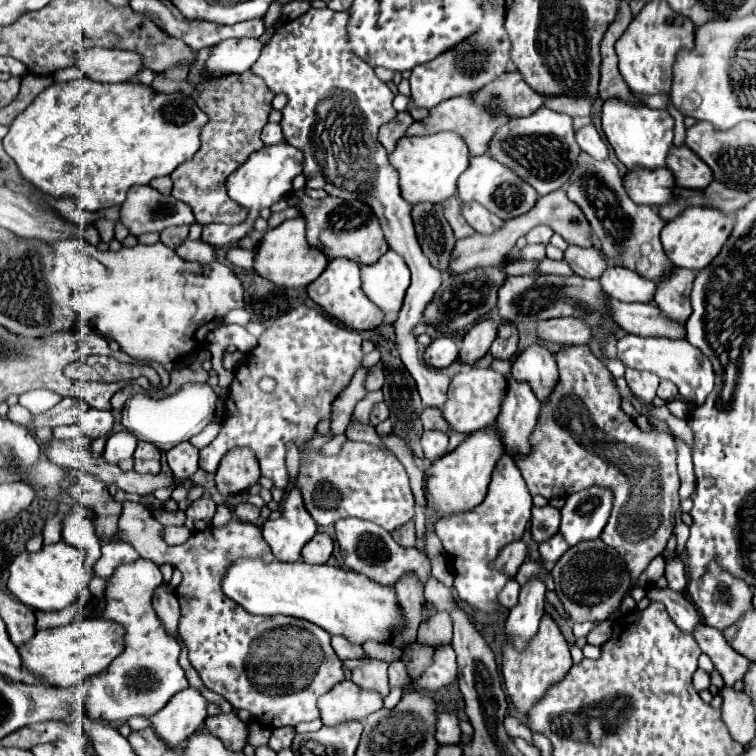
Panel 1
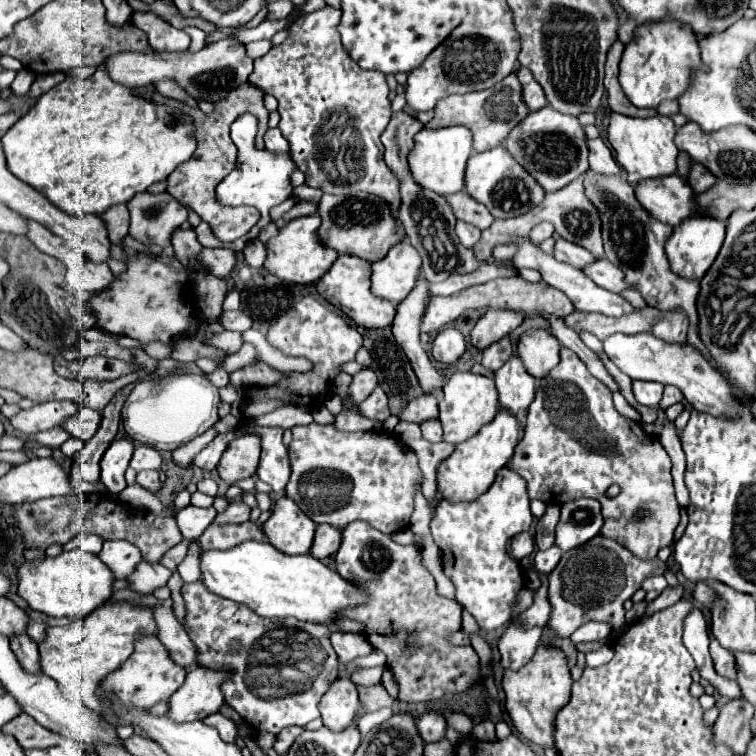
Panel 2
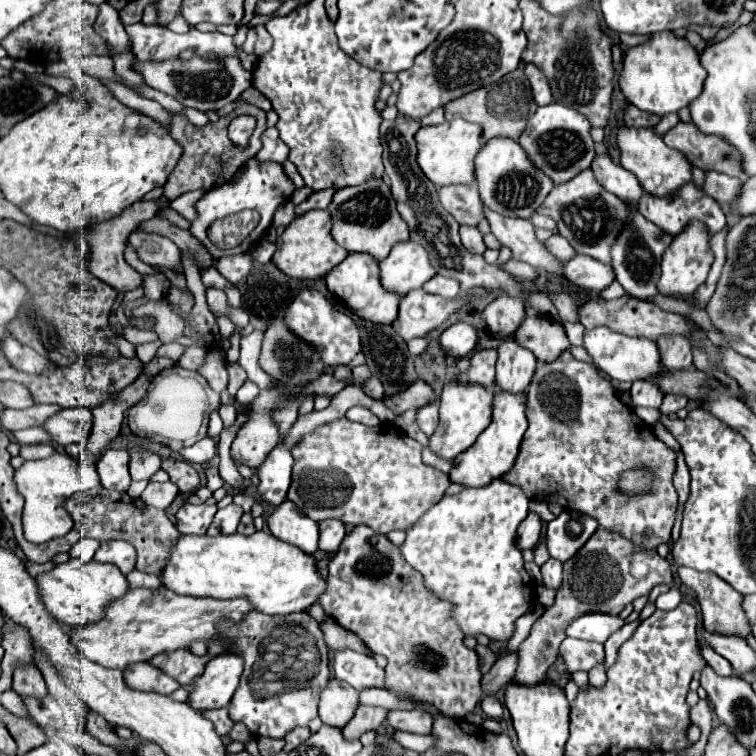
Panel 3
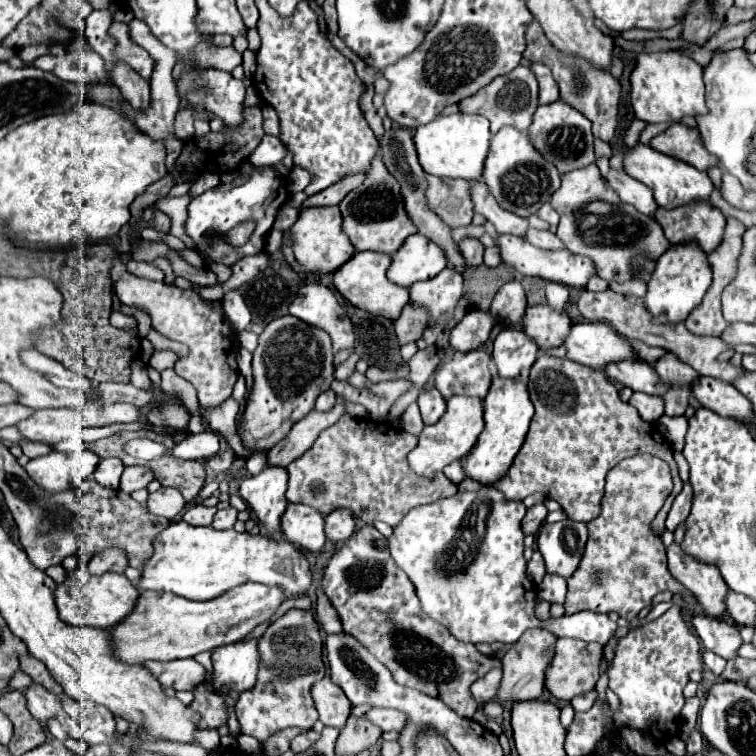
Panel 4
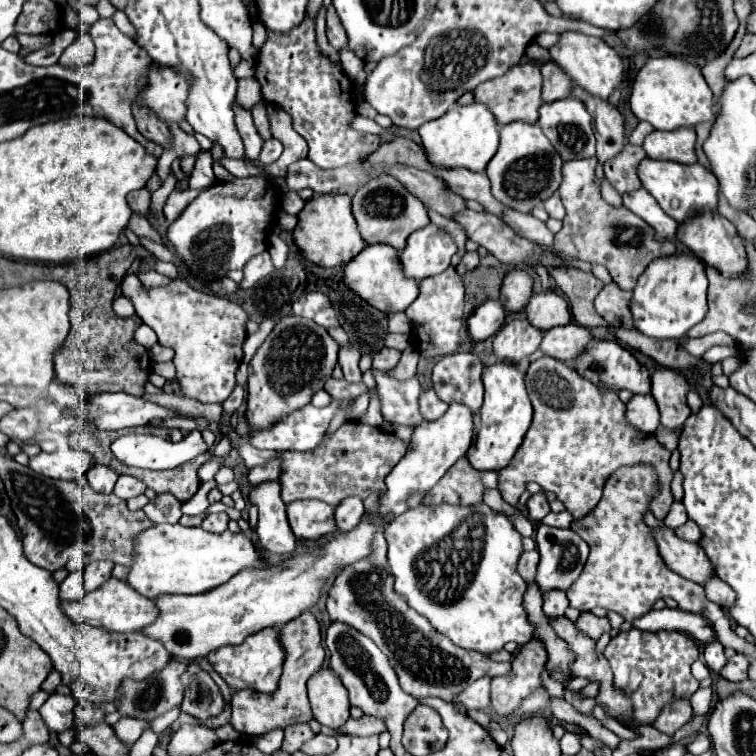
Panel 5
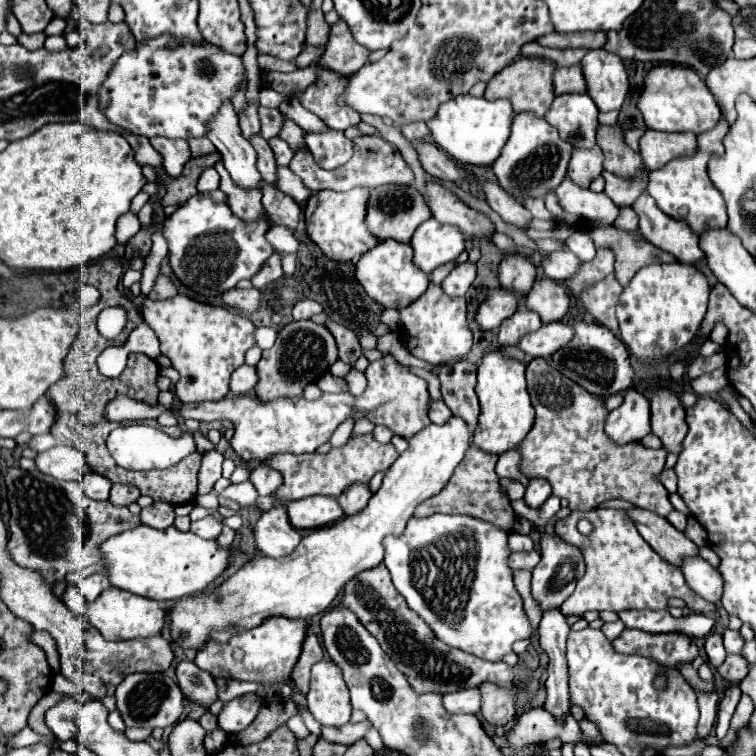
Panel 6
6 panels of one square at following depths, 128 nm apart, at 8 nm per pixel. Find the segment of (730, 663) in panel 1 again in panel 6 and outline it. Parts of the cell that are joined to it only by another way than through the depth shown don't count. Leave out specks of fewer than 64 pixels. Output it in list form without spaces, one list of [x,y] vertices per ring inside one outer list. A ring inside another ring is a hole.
[[[710,634],[706,638],[706,644],[704,644],[704,650],[708,654],[708,662],[712,668],[718,668],[724,658],[726,658],[726,650],[724,650],[724,644],[722,644],[722,636],[720,634]]]

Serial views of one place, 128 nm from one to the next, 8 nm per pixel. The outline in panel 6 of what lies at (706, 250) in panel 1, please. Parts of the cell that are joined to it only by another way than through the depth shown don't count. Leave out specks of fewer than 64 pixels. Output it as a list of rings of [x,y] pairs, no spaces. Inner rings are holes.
[[[672,262],[644,266],[624,288],[616,306],[622,342],[632,354],[652,364],[678,352],[694,340],[708,308],[708,294],[708,280],[694,264]]]

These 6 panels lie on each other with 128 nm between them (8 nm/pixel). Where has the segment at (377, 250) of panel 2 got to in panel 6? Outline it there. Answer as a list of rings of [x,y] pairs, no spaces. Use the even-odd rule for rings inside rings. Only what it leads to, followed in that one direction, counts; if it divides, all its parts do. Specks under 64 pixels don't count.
[[[386,184],[380,188],[370,190],[368,198],[368,212],[366,212],[366,226],[368,230],[378,238],[378,240],[398,240],[398,242],[410,242],[414,230],[432,218],[430,208],[426,206],[424,196],[414,188],[414,186],[396,186],[396,184]]]

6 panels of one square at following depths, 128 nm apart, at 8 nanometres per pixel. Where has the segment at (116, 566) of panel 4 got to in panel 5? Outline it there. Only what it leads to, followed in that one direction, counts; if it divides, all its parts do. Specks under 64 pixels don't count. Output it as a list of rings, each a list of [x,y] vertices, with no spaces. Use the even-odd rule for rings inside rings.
[[[100,560],[100,562],[88,562],[84,566],[84,590],[96,590],[100,588],[110,576],[112,576],[114,564],[110,560]]]

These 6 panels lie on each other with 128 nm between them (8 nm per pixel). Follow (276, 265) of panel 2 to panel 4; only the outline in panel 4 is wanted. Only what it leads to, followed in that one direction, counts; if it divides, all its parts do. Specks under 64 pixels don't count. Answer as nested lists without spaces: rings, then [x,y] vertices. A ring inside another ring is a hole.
[[[336,206],[300,210],[298,220],[286,232],[286,238],[288,238],[286,242],[292,242],[292,244],[282,244],[284,260],[290,264],[290,268],[296,272],[326,274],[326,272],[338,270],[344,262],[348,262],[356,250],[352,248],[352,242],[348,240],[348,236],[344,236],[340,222],[342,222],[342,216]]]

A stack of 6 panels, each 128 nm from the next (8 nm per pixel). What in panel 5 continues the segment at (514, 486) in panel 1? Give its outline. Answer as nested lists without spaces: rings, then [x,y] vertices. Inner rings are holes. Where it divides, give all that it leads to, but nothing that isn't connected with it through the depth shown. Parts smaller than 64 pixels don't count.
[[[484,502],[476,504],[476,506],[452,506],[452,504],[436,504],[436,506],[428,506],[428,504],[422,504],[418,508],[410,508],[408,512],[400,514],[394,522],[390,522],[384,530],[384,536],[386,536],[386,542],[388,542],[388,564],[392,568],[392,574],[396,578],[396,584],[394,584],[394,590],[398,594],[404,594],[408,598],[408,604],[422,616],[428,618],[428,622],[438,630],[442,632],[444,636],[448,636],[454,644],[458,644],[460,648],[468,648],[468,650],[478,650],[482,654],[490,654],[490,652],[496,652],[500,650],[506,642],[516,642],[516,644],[526,644],[530,638],[532,638],[532,624],[528,620],[528,614],[524,612],[524,592],[526,592],[526,582],[522,580],[522,576],[518,574],[516,566],[518,566],[518,560],[520,560],[520,554],[524,552],[522,550],[522,536],[516,532],[512,520],[502,514],[502,512],[496,512],[492,510],[490,506],[486,506]],[[582,612],[576,620],[576,628],[580,632],[586,632],[592,640],[598,640],[604,632],[610,632],[610,620],[608,618],[598,618],[592,612]]]

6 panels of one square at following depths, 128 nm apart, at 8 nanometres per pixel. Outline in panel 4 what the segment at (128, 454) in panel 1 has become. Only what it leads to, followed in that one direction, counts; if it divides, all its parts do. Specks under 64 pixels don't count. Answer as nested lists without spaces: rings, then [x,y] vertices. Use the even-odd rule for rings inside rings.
[[[104,458],[94,470],[94,480],[106,488],[118,488],[124,464],[120,458]]]

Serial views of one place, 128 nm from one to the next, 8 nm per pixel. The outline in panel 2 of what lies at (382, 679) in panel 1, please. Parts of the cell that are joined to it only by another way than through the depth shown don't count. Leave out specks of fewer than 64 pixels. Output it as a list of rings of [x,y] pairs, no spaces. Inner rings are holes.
[[[374,684],[374,686],[358,686],[358,692],[360,692],[360,700],[364,704],[362,708],[362,714],[368,714],[368,712],[374,712],[374,710],[380,710],[380,708],[386,708],[386,706],[392,706],[394,698],[386,692],[386,688],[380,684]]]

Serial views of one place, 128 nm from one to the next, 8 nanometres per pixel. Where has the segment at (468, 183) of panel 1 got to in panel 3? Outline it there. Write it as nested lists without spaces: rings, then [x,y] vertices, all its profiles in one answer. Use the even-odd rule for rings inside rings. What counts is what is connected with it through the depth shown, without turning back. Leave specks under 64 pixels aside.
[[[494,138],[482,146],[476,154],[476,182],[482,202],[502,216],[530,218],[536,208],[546,200],[548,192],[554,188],[552,180],[538,170],[512,138]]]

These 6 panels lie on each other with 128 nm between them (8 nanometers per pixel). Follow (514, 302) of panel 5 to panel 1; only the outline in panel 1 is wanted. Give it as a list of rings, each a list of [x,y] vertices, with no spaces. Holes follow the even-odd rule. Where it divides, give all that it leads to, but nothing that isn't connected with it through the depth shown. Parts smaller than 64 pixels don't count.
[[[482,320],[478,322],[462,340],[462,348],[460,348],[460,356],[458,356],[458,364],[462,366],[474,366],[488,350],[492,340],[496,338],[496,328],[498,322],[494,320]]]

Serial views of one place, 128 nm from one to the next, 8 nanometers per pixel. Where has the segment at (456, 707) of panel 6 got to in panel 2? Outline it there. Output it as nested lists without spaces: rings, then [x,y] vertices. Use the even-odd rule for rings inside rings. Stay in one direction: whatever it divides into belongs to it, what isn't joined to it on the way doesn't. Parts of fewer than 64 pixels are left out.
[[[510,622],[504,634],[498,640],[498,650],[502,654],[502,666],[510,670],[520,670],[536,652],[540,644],[542,628],[540,626],[522,626]]]

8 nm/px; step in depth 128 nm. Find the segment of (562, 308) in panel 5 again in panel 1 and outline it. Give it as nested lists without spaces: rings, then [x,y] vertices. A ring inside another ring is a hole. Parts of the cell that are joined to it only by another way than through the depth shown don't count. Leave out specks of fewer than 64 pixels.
[[[532,344],[516,358],[512,376],[514,380],[526,382],[532,388],[534,396],[544,404],[556,386],[558,368],[550,350],[546,350],[542,344]]]

